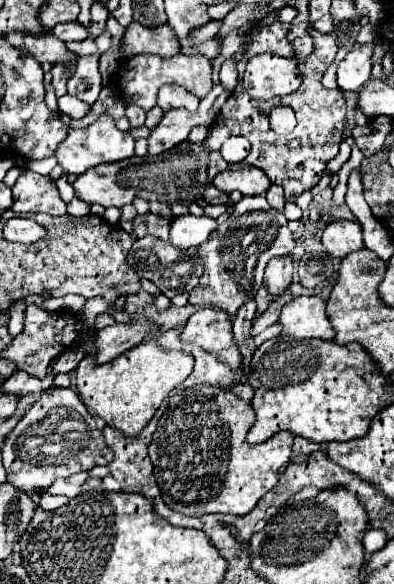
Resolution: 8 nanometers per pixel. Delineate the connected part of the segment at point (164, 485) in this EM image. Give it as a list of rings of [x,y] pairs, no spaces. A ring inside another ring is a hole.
[[[209,383],[193,385],[177,395],[169,397],[169,407],[161,415],[157,431],[153,433],[153,441],[149,445],[149,457],[155,465],[155,477],[159,483],[159,489],[163,493],[163,501],[185,515],[207,515],[207,513],[233,513],[233,515],[245,515],[253,511],[257,501],[269,493],[281,473],[291,463],[291,445],[293,445],[293,433],[281,431],[267,439],[265,443],[251,445],[247,443],[247,433],[255,421],[253,407],[233,395],[229,389],[221,389]]]

